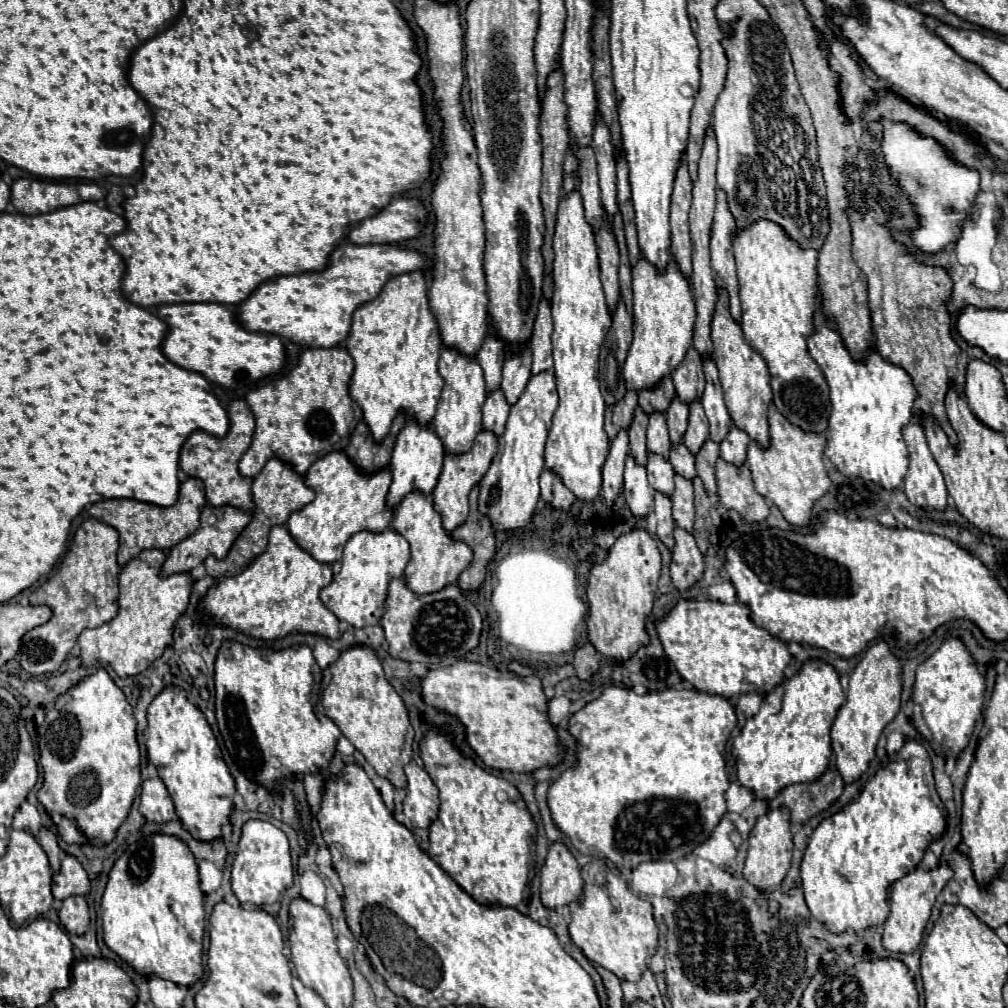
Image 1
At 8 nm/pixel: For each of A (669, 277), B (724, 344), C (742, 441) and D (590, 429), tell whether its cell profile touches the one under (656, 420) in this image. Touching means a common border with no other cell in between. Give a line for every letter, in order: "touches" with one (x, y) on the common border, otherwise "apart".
A: apart
B: apart
C: apart
D: apart

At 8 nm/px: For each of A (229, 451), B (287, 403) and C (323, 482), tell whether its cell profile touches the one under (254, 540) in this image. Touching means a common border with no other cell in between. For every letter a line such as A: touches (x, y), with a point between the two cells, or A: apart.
A: touches (251, 497)
B: touches (280, 461)
C: touches (306, 504)

